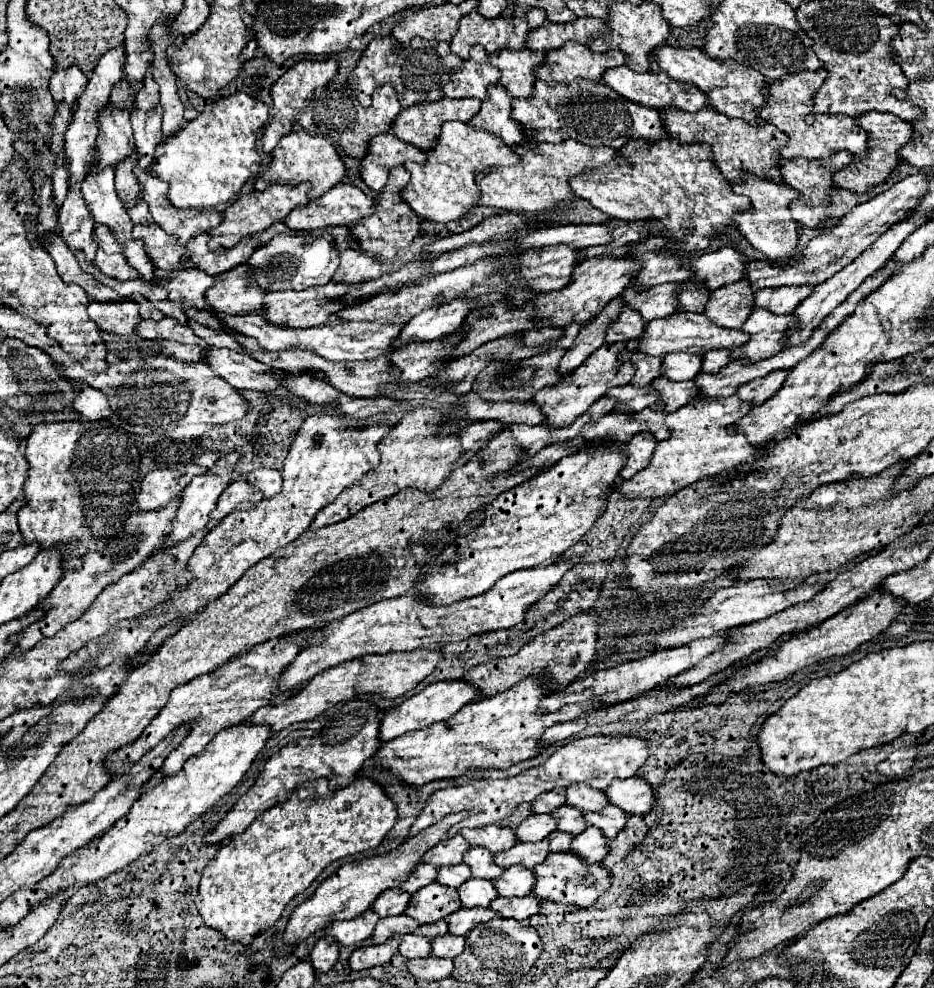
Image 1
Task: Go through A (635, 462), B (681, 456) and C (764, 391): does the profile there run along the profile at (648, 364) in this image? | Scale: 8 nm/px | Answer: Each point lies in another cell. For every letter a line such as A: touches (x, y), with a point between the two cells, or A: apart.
A: apart
B: apart
C: apart

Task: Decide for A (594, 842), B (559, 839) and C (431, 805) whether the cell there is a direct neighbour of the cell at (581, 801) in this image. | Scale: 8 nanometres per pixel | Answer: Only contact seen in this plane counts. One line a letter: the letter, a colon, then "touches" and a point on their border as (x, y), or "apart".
A: apart
B: apart
C: touches (585, 784)

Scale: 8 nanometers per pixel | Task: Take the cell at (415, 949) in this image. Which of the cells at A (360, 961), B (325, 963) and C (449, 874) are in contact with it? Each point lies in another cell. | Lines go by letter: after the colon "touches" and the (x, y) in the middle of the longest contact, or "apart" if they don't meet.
A: touches (398, 944)
B: apart
C: apart

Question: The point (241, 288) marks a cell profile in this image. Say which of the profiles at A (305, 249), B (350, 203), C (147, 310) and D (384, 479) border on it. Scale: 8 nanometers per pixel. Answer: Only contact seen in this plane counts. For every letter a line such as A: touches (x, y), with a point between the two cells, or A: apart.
A: touches (250, 281)
B: apart
C: apart
D: apart

